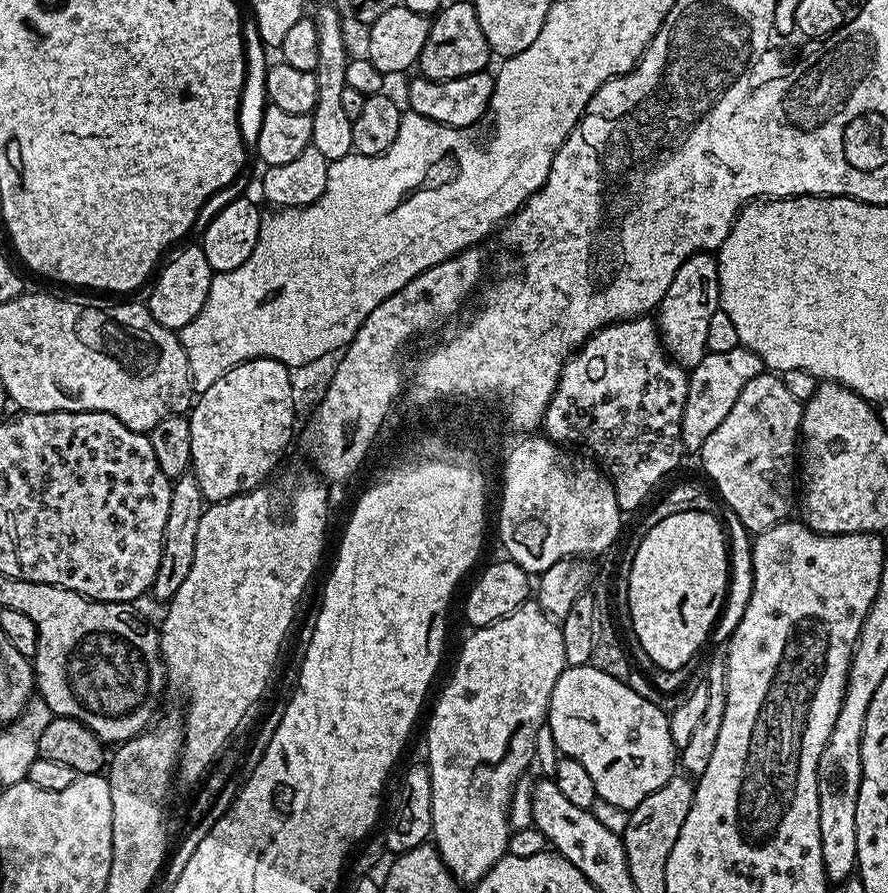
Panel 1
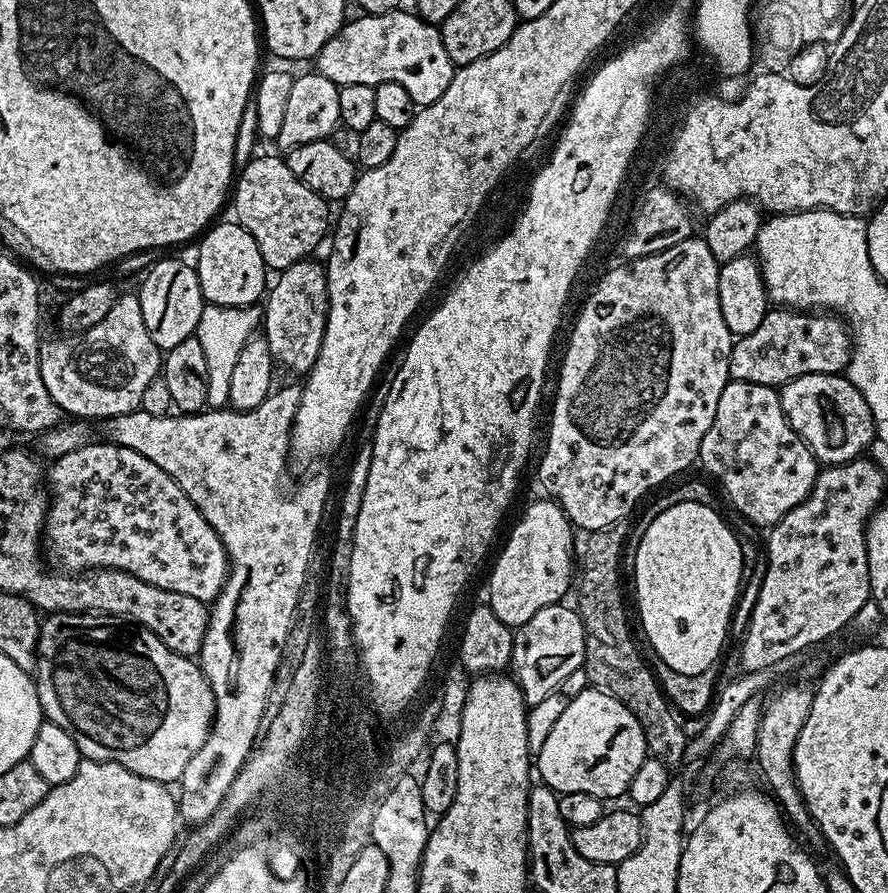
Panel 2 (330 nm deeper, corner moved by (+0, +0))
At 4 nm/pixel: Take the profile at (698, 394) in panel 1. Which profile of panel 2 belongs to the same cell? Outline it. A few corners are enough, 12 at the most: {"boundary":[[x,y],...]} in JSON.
{"boundary":[[772,306],[728,375],[776,388],[843,373],[841,317]]}

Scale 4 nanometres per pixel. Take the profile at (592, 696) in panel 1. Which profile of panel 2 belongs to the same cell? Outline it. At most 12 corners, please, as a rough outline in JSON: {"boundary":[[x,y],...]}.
{"boundary":[[618,698],[569,699],[535,757],[557,794],[627,793],[648,743]]}

